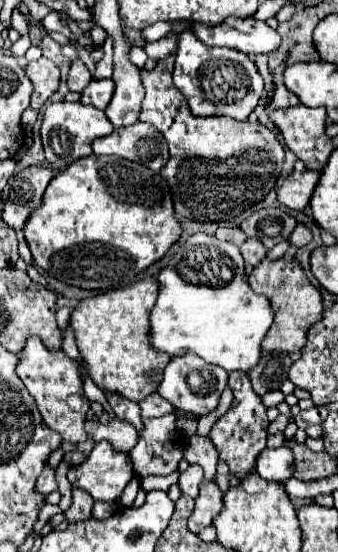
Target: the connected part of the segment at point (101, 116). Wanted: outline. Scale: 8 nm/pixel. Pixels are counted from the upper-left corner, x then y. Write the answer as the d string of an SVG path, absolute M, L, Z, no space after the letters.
M56 102L50 104L44 112L42 120L42 142L44 142L44 156L52 164L54 170L62 172L72 162L86 158L92 154L94 138L102 138L114 130L112 122L106 118L104 112L84 106L80 102Z

